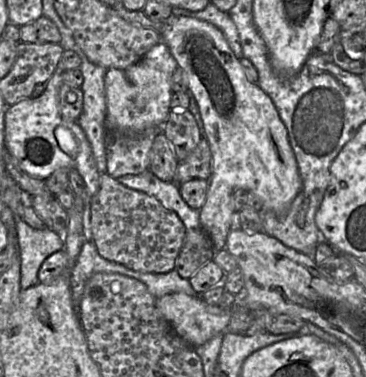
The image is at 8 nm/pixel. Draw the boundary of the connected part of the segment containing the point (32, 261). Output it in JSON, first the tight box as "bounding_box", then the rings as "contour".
{"bounding_box":[16,218,64,290],"contour":[[[22,218],[17,219],[16,229],[20,249],[20,288],[24,290],[39,282],[38,271],[44,260],[54,252],[64,249],[64,237],[48,227],[34,229]]]}

